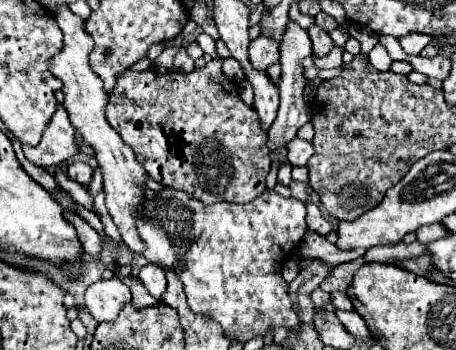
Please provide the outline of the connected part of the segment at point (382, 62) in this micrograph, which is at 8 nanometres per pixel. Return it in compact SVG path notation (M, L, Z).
M376 44L376 46L374 46L374 50L370 52L368 60L370 60L370 64L372 64L376 70L380 70L380 72L390 70L390 64L392 64L392 58L388 56L386 48L384 48L384 46L380 46L380 44Z

